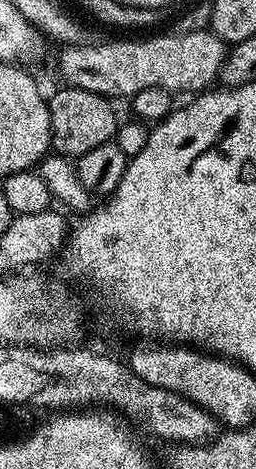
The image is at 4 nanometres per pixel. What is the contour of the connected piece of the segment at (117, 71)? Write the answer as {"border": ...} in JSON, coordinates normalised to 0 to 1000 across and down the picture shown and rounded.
{"border":[[[758,62],[734,70],[672,66],[672,70],[645,72],[641,79],[574,79],[563,87],[402,87],[391,96],[383,96],[383,92],[359,92],[352,96],[320,96],[316,100],[293,100],[285,96],[258,98],[258,102],[234,111],[246,115],[230,122],[230,156],[250,164],[250,175],[258,175],[262,181],[293,181],[309,190],[387,198],[422,211],[449,211],[449,205],[480,207],[480,211],[508,211],[535,194],[566,194],[566,186],[629,186],[633,190],[660,190],[672,200],[684,203],[699,203],[699,198],[746,198],[730,203],[762,203],[844,179],[855,162],[855,147],[871,139],[875,126],[887,122],[887,109],[891,98],[875,87],[855,81],[844,70],[820,68],[809,62]]]}

